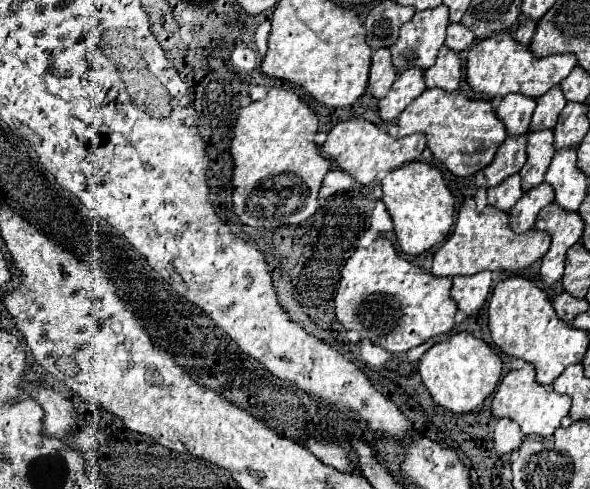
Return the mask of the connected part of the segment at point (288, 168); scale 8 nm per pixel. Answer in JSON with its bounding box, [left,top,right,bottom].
[230,86,332,228]

